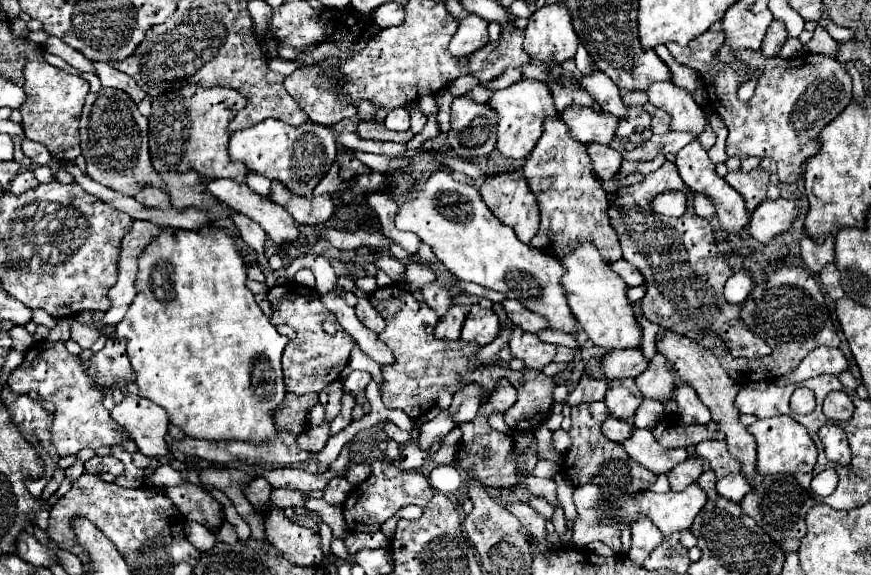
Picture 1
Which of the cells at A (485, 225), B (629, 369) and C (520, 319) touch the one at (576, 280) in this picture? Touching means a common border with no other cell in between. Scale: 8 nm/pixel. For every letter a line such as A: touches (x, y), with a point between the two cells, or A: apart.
A: touches (564, 290)
B: touches (623, 348)
C: apart

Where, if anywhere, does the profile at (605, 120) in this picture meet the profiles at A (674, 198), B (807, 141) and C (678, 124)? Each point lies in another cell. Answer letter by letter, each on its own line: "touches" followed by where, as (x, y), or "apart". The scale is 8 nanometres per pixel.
A: apart
B: apart
C: apart

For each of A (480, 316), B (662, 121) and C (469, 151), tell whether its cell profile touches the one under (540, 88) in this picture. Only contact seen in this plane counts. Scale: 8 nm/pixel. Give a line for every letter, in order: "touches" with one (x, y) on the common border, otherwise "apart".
A: apart
B: apart
C: touches (496, 124)

